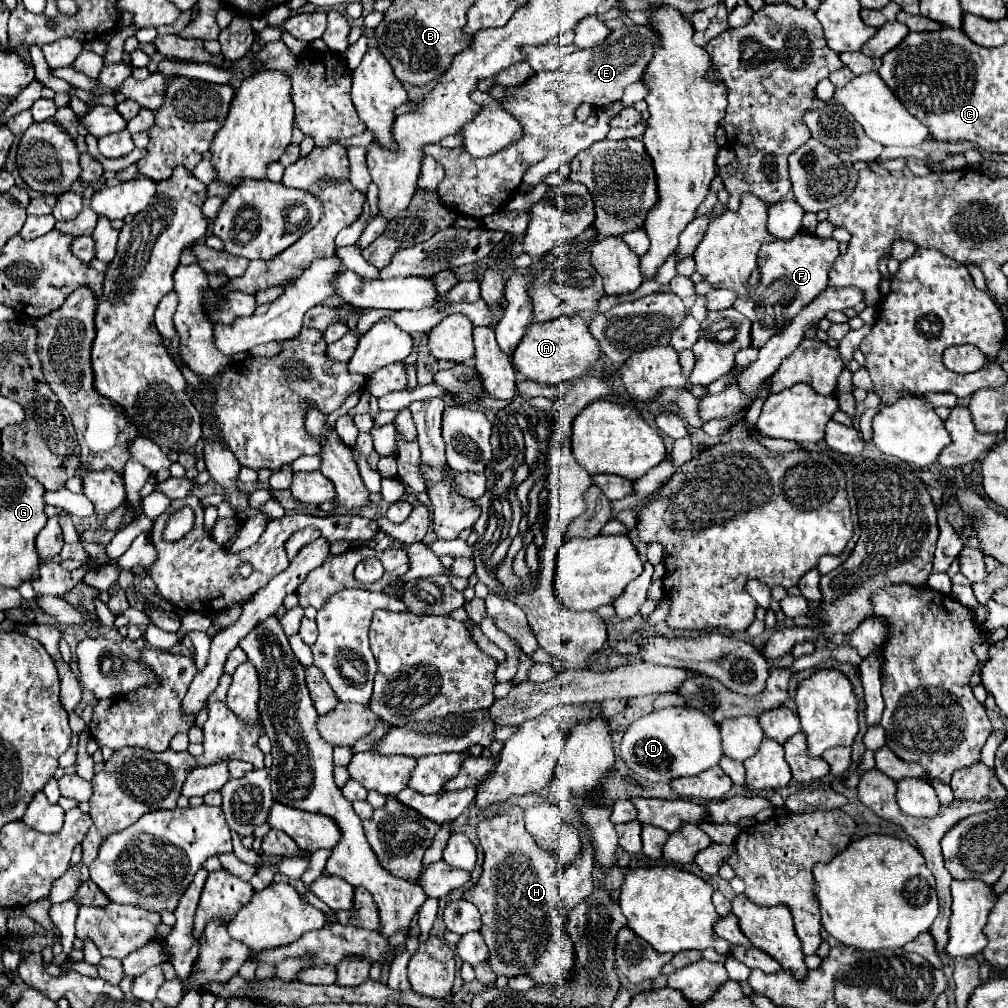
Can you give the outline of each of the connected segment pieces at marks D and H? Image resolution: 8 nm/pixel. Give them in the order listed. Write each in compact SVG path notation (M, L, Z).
M669 706L633 722L621 742L623 762L649 782L671 782L679 776L697 776L721 760L721 736L715 720L691 706Z
M513 804L505 812L489 816L477 824L479 844L483 848L483 872L473 888L469 888L463 898L473 902L481 912L481 936L489 948L489 966L497 976L529 976L537 986L557 986L573 978L575 970L575 946L567 936L567 908L559 900L559 864L551 852L539 848L537 840L527 832L523 820L523 808Z

